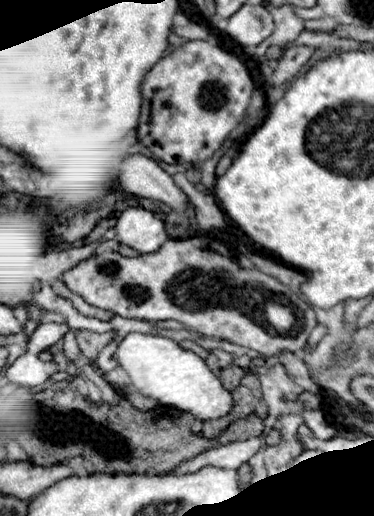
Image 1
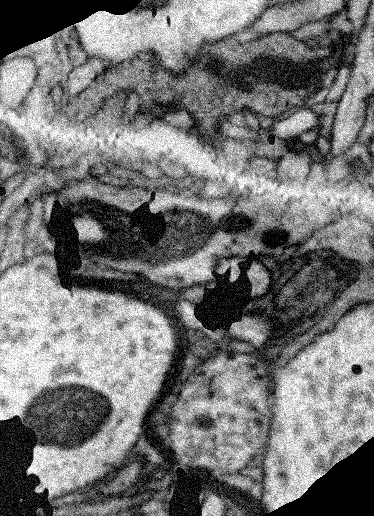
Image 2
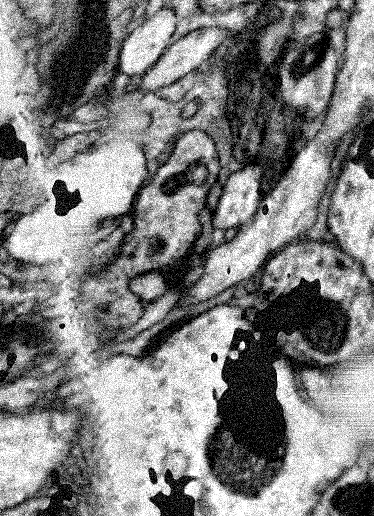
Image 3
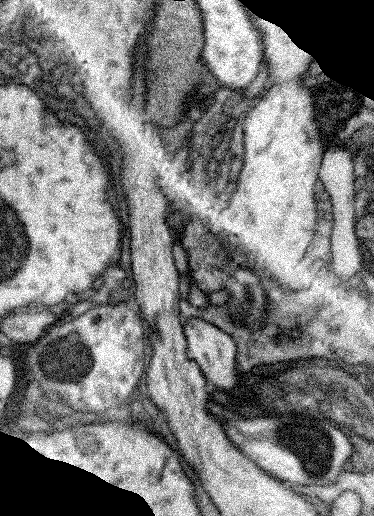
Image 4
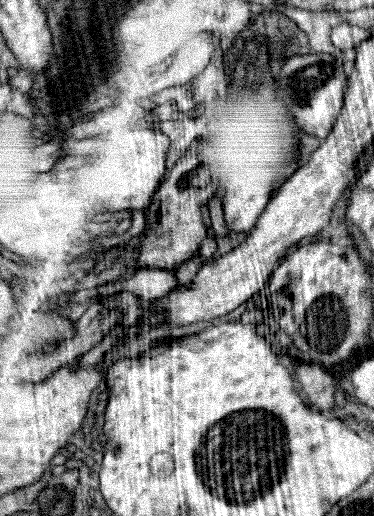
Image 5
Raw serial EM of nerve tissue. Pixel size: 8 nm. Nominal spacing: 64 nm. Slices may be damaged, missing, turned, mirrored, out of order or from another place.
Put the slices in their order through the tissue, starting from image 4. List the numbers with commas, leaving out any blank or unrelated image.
4, 5, 3, 1, 2

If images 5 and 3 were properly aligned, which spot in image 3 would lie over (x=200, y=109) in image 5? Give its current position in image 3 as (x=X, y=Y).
(x=190, y=109)

